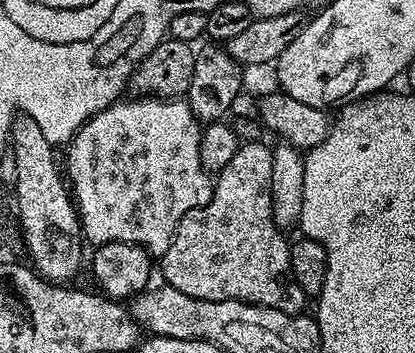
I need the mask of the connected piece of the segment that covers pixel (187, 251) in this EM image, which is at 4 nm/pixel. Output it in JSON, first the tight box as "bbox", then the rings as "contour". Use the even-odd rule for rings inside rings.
{"bbox":[158,140,306,315],"contour":[[[248,140],[240,145],[234,160],[226,164],[220,173],[215,175],[212,195],[205,206],[195,206],[178,224],[170,248],[159,259],[158,274],[164,277],[167,285],[186,292],[198,300],[221,302],[252,302],[255,306],[269,306],[278,312],[303,315],[306,295],[298,288],[290,268],[290,242],[285,231],[276,225],[272,215],[272,193],[270,176],[272,175],[272,146],[263,146],[260,142]]]}

